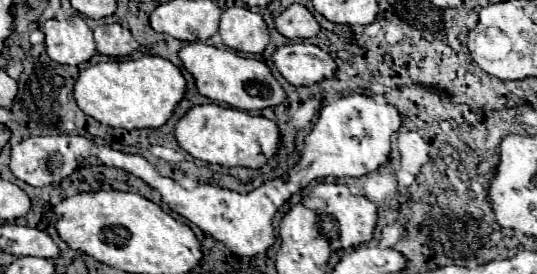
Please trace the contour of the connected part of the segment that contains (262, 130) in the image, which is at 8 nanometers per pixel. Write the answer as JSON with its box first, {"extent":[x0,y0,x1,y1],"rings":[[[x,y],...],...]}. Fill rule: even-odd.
{"extent":[174,105,278,167],"rings":[[[194,105],[190,107],[174,127],[174,137],[178,145],[192,157],[208,161],[212,165],[224,167],[262,167],[268,157],[278,151],[278,127],[262,115],[250,115],[222,105]]]}

